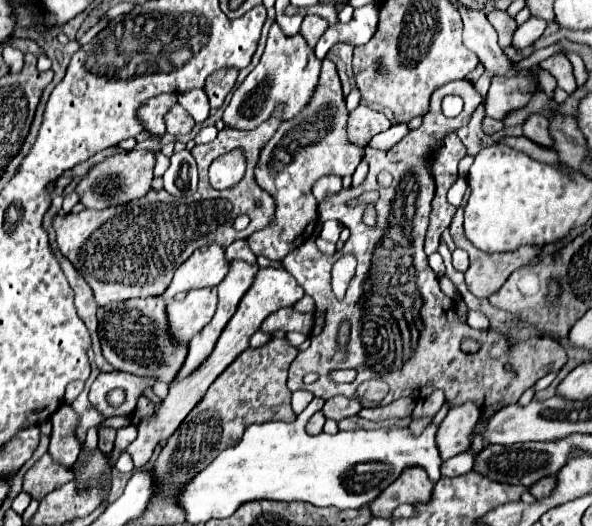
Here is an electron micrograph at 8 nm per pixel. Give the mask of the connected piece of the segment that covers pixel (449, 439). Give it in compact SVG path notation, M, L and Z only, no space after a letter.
M465 404L459 408L451 408L447 416L439 424L436 443L440 457L457 455L471 446L469 432L479 418L479 408L475 404Z

